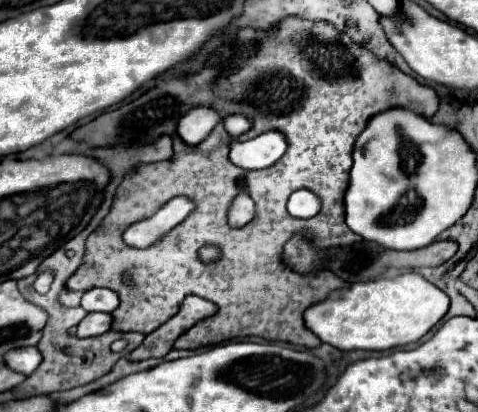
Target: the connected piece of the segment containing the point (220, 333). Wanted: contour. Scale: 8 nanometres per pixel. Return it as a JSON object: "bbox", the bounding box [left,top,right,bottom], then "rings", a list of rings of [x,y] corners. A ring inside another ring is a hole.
{"bbox":[68,17,438,349],"rings":[[[284,17],[278,25],[270,27],[268,31],[254,29],[254,27],[242,27],[236,33],[234,41],[228,41],[220,45],[206,61],[206,65],[196,71],[194,75],[186,75],[182,79],[168,79],[140,95],[130,105],[122,105],[120,109],[106,111],[94,121],[90,121],[84,127],[78,127],[72,137],[86,141],[92,147],[100,145],[136,145],[136,143],[150,143],[156,139],[158,133],[168,133],[174,141],[174,155],[172,159],[156,165],[140,165],[140,171],[128,175],[120,189],[116,191],[116,199],[112,203],[110,213],[100,223],[100,227],[88,237],[86,241],[86,255],[80,269],[68,279],[68,289],[86,291],[92,287],[108,287],[120,297],[118,315],[114,319],[124,319],[124,323],[116,323],[122,327],[112,327],[114,331],[138,331],[138,333],[152,333],[162,323],[166,323],[170,317],[174,317],[180,311],[180,301],[186,295],[198,295],[202,299],[208,299],[218,305],[218,311],[208,317],[208,329],[190,329],[182,333],[176,339],[174,349],[198,349],[206,345],[218,345],[222,341],[230,341],[236,337],[262,337],[268,341],[282,341],[292,345],[304,345],[308,349],[314,349],[320,345],[320,339],[306,329],[302,313],[306,307],[310,307],[316,301],[322,301],[330,291],[348,287],[340,277],[336,277],[332,271],[314,271],[308,275],[294,273],[282,259],[284,243],[296,233],[308,229],[312,235],[312,243],[316,247],[346,247],[352,243],[360,243],[362,237],[354,235],[346,223],[344,223],[344,193],[348,187],[348,171],[352,167],[352,147],[356,141],[356,135],[366,127],[368,119],[380,111],[392,109],[392,107],[408,107],[424,117],[432,117],[438,111],[438,95],[432,87],[420,85],[414,77],[398,71],[394,65],[374,57],[368,49],[364,49],[360,43],[354,43],[348,33],[336,29],[328,21],[310,21],[300,17]],[[192,105],[206,105],[214,107],[222,119],[240,113],[246,115],[252,121],[250,131],[244,137],[238,137],[238,141],[252,139],[266,131],[282,131],[288,139],[288,151],[286,155],[274,163],[268,169],[262,171],[244,171],[236,167],[230,159],[230,143],[232,137],[226,133],[224,125],[218,123],[214,131],[198,145],[188,147],[176,133],[176,121],[192,109]],[[244,179],[246,193],[256,203],[256,217],[252,223],[248,223],[242,229],[232,229],[228,225],[228,207],[232,199],[238,195],[238,181]],[[296,189],[310,189],[314,191],[322,201],[322,211],[312,219],[296,219],[286,211],[288,197]],[[186,195],[196,201],[196,211],[190,213],[178,227],[168,231],[162,239],[158,239],[154,245],[146,247],[144,251],[126,247],[122,241],[122,233],[136,221],[152,217],[168,199]],[[204,245],[212,245],[220,249],[220,257],[212,263],[204,263],[198,257],[198,249]]]}

